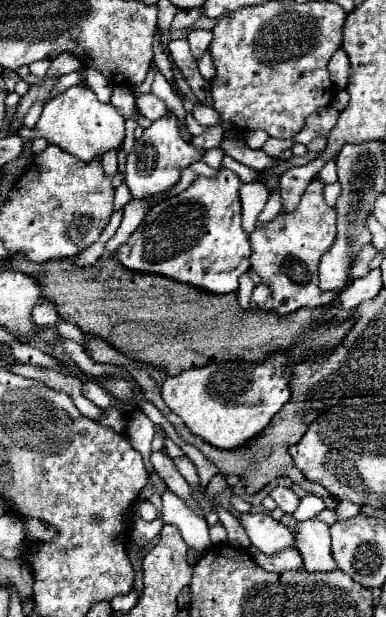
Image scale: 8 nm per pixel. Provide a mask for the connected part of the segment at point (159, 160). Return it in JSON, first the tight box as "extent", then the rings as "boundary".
{"extent":[125,110,199,198],"boundary":[[[167,110],[165,116],[155,120],[149,128],[145,128],[143,136],[135,140],[133,150],[127,154],[127,164],[125,164],[125,184],[129,186],[129,192],[133,198],[143,198],[149,194],[159,194],[167,188],[171,188],[175,182],[181,178],[181,170],[193,164],[199,158],[199,152],[189,146],[181,134],[179,134],[179,120],[177,116]]]}

